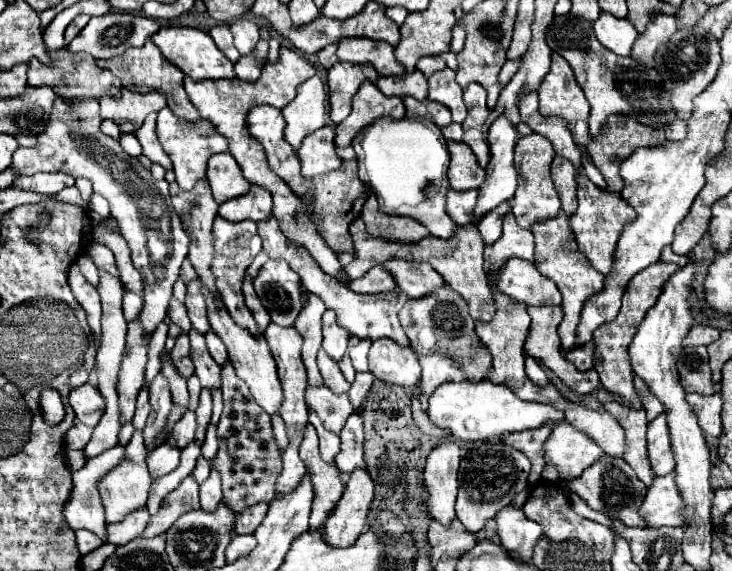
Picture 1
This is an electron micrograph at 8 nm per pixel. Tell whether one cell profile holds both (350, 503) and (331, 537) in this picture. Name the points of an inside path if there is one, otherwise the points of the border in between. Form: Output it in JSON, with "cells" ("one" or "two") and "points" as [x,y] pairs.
{"cells":"one","points":[[341,523]]}

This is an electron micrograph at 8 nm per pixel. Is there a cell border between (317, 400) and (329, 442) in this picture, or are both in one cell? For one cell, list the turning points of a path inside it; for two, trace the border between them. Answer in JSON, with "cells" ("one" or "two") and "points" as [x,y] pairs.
{"cells":"two","points":[[308,411],[313,411],[314,415],[318,416],[318,419],[321,420],[323,426],[329,432],[333,432],[333,434],[340,435]]}

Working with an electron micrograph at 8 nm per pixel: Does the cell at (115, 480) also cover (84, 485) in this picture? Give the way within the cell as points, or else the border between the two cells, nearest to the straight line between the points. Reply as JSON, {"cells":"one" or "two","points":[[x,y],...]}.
{"cells":"two","points":[[106,525],[104,506],[97,490],[97,482],[99,478],[102,478],[121,462],[122,457],[125,455],[125,447]]}

